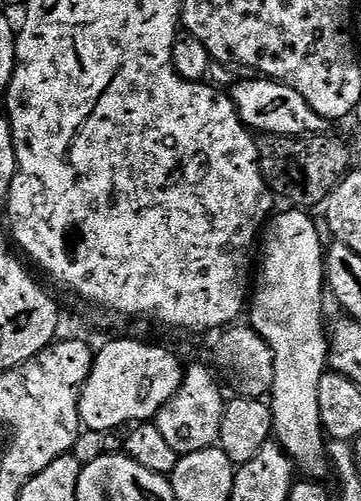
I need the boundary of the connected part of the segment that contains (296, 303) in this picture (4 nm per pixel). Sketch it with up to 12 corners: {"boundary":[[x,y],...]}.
{"boundary":[[302,207],[262,229],[249,327],[269,349],[271,426],[323,478],[315,303],[323,250]]}

